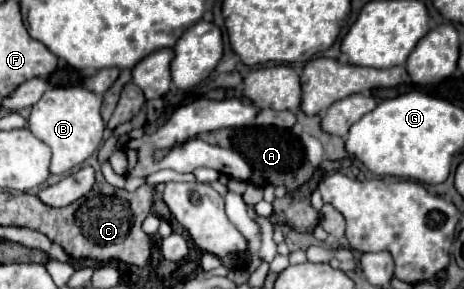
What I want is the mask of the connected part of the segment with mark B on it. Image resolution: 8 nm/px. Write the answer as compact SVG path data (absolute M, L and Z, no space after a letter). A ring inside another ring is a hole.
M75 85L49 89L33 105L29 117L29 129L37 139L41 139L51 147L53 151L51 173L63 175L75 165L89 159L99 149L105 131L105 123L101 119L101 103L103 103L101 95L95 95L87 87Z

